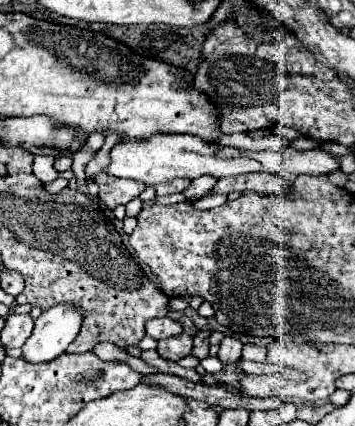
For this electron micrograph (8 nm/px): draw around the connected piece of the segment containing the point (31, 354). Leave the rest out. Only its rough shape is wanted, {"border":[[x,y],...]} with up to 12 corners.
{"border":[[72,305],[44,311],[22,347],[28,363],[56,359],[78,335]]}

